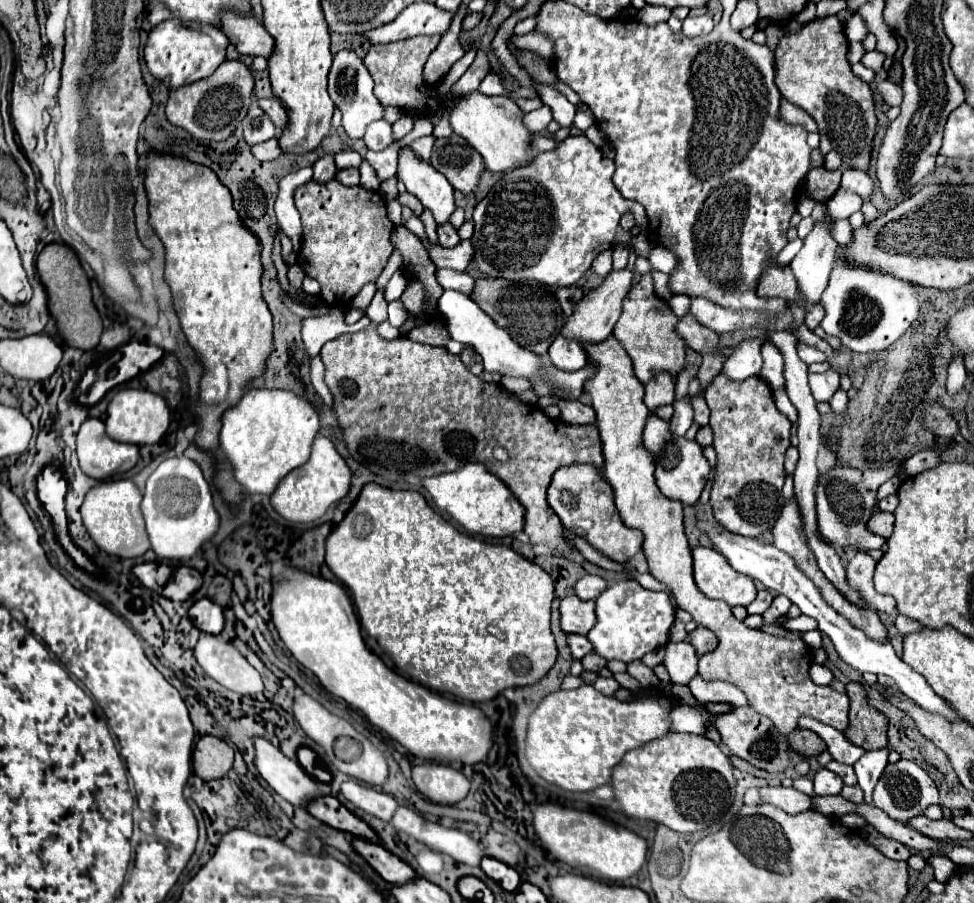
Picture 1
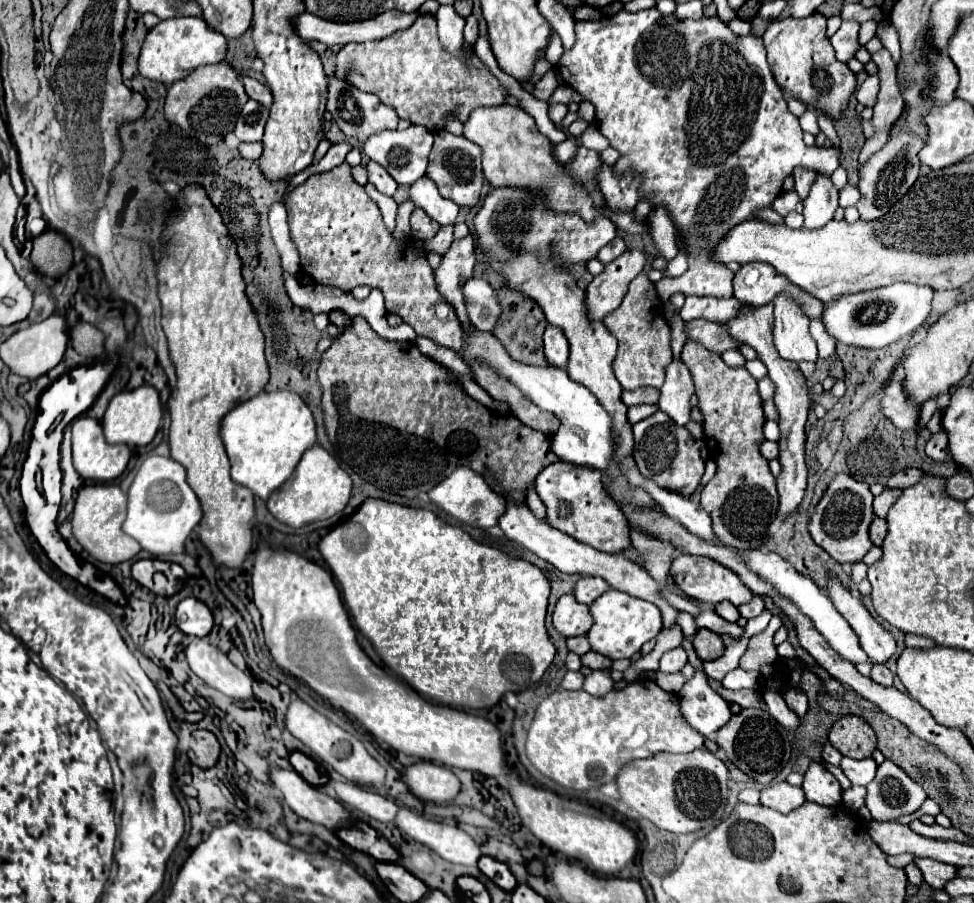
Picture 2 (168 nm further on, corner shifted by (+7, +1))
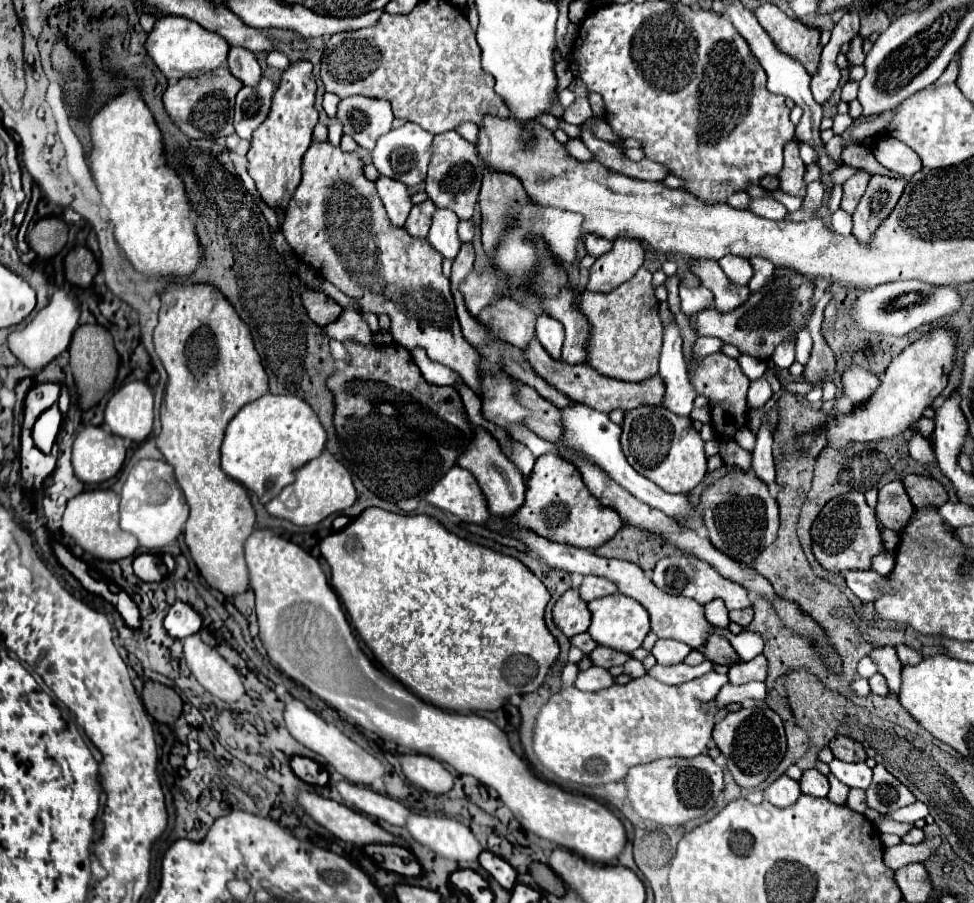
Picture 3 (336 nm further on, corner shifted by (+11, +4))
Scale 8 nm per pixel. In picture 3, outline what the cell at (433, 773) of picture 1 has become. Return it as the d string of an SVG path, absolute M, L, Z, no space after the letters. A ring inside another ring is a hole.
M410 753L400 757L402 773L406 779L428 793L448 793L452 789L452 775L444 769L444 765L432 757Z

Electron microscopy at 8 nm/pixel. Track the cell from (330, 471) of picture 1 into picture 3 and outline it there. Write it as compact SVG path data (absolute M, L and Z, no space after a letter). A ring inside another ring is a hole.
M324 449L316 459L312 459L312 463L306 463L304 467L296 469L294 483L284 487L280 495L268 501L266 511L274 517L292 521L294 525L316 525L328 515L348 509L354 501L356 501L356 489L352 485L348 469Z

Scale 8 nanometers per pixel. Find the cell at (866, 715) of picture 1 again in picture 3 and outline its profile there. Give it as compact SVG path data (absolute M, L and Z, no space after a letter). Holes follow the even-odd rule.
M836 735L830 741L830 749L834 753L836 759L848 761L848 763L856 763L856 761L866 761L866 751L860 743L856 743L854 739L848 739L846 735Z

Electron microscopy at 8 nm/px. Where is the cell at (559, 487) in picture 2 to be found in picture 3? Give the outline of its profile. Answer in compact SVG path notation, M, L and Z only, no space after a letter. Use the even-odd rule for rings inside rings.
M550 453L550 455L542 455L536 459L536 465L526 481L526 501L510 519L510 523L504 523L492 517L488 521L488 527L490 529L496 527L498 531L526 527L546 539L594 551L602 547L604 543L608 543L624 527L624 521L620 519L616 511L604 507L588 491L578 467L572 461L566 461Z

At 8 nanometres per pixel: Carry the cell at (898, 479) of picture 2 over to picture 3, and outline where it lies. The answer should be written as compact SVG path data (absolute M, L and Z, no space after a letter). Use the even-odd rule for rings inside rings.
M906 475L902 479L910 501L914 507L924 507L924 505L936 505L942 507L948 501L948 491L946 487L932 479L932 477L924 477L924 475Z

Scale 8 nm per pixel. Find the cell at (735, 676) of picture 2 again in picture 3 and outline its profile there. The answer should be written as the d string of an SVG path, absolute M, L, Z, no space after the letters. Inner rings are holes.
M712 671L682 685L664 685L650 675L644 675L638 679L630 679L626 685L614 683L612 687L598 693L586 693L576 687L560 689L548 699L548 703L540 709L536 717L532 747L538 761L548 771L558 775L562 781L572 781L580 785L604 785L612 781L622 781L630 767L662 757L696 757L700 753L706 753L712 727L716 725L716 717L712 713L702 713L700 705L704 701L712 701L718 695L720 687L724 687L724 683L730 683L728 675Z

